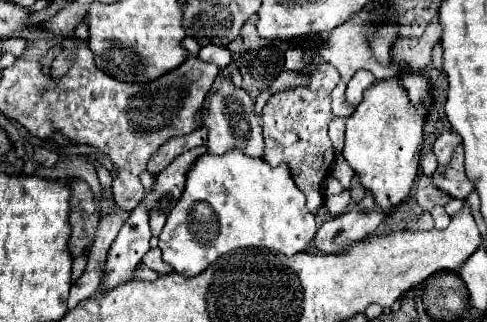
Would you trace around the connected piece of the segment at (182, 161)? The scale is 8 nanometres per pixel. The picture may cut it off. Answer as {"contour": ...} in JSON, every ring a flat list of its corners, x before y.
{"contour":[[200,146,200,148,194,148,194,150,188,150,180,156,176,156,172,160,170,166,166,166,154,180,154,188,150,192,144,194,142,202,144,208,148,208,148,214,150,214,150,228,152,228,152,234,158,236,164,222,166,222,166,216,168,212,174,208,174,204,178,202,178,198,182,196,182,190,184,190,184,176,188,172,188,168,194,164,196,156,204,154,208,148,206,146]]}

